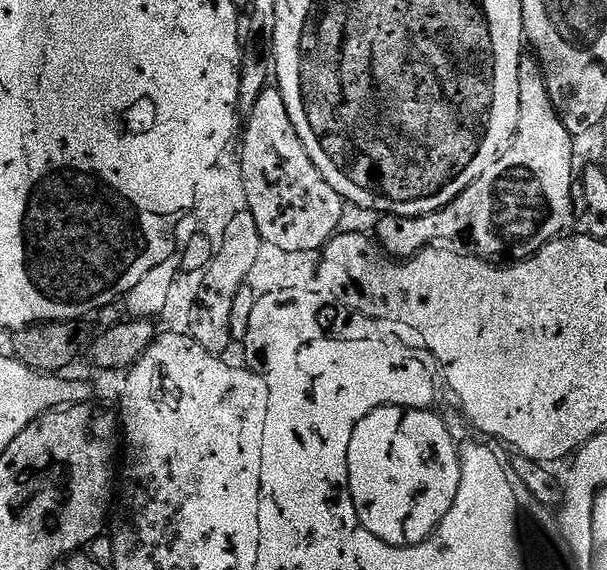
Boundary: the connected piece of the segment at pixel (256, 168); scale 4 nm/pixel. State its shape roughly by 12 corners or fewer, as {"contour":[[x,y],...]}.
{"contour":[[268,85],[241,131],[260,240],[326,247],[345,201]]}

